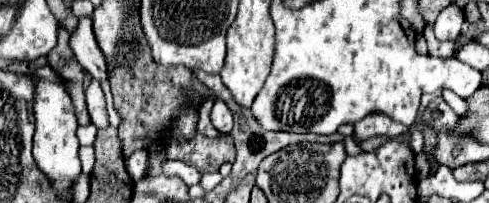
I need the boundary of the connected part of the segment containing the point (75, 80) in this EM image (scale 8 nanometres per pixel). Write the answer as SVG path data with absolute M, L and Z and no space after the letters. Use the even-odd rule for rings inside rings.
M60 25L58 27L58 45L48 53L48 65L70 83L68 91L76 109L76 117L80 125L90 123L90 115L86 109L86 93L82 89L82 67L74 61L74 53L70 53L70 33Z

